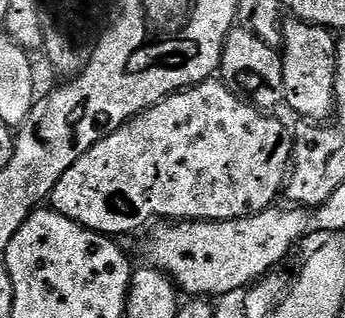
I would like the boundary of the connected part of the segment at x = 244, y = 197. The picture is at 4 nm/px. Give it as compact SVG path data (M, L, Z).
M216 78L207 79L203 83L194 83L184 91L176 91L174 95L159 100L154 107L148 107L146 111L139 112L134 119L127 120L123 126L100 139L87 153L83 153L83 157L79 157L79 161L75 161L75 165L71 165L71 169L67 169L67 173L63 173L63 177L59 177L51 196L52 210L58 211L63 217L67 217L87 229L110 237L129 235L132 231L139 230L140 227L147 226L146 228L148 228L154 221L222 223L224 219L245 219L249 215L258 215L261 211L274 206L284 192L295 146L295 139L291 131L288 131L279 120L272 119L269 115L272 114L262 113L258 108L246 103Z

